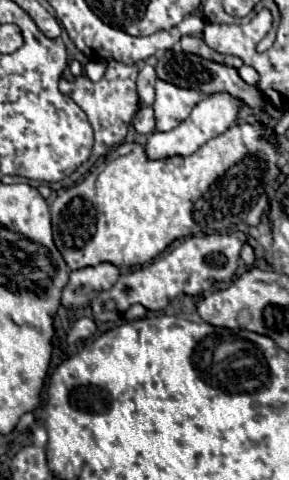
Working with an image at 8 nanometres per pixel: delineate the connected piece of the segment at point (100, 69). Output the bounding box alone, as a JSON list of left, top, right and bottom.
[85,60,107,82]

